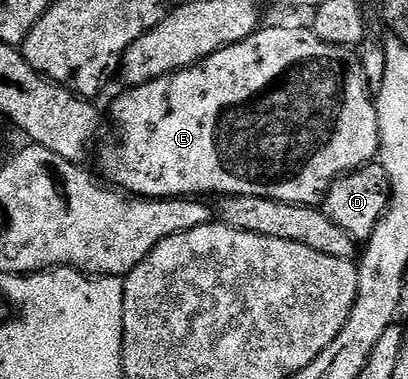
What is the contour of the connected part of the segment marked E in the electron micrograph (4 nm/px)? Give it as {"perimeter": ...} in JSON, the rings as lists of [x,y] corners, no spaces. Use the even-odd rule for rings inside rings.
{"perimeter":[[[262,27],[256,33],[252,33],[247,39],[243,39],[239,43],[235,43],[231,47],[223,47],[219,51],[215,51],[215,55],[205,57],[201,64],[192,65],[186,69],[181,69],[178,73],[172,73],[166,77],[155,79],[146,85],[134,85],[124,90],[126,93],[118,99],[113,105],[113,129],[117,132],[117,138],[114,139],[113,145],[109,145],[101,153],[101,169],[105,172],[104,180],[110,186],[116,187],[118,190],[124,191],[126,194],[134,197],[148,197],[150,199],[164,199],[167,197],[193,197],[194,195],[205,195],[201,193],[217,193],[221,197],[246,197],[247,195],[255,195],[263,199],[275,199],[283,203],[295,203],[296,205],[320,206],[325,200],[325,192],[333,186],[334,181],[338,177],[344,177],[347,173],[352,173],[355,169],[362,169],[363,166],[370,164],[378,156],[380,147],[379,135],[379,119],[376,117],[376,107],[374,98],[371,96],[369,87],[369,77],[363,71],[361,66],[361,58],[353,49],[344,49],[341,45],[328,45],[323,43],[323,39],[319,39],[312,31],[312,28],[305,29],[268,29]]]}

